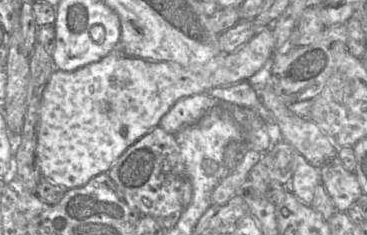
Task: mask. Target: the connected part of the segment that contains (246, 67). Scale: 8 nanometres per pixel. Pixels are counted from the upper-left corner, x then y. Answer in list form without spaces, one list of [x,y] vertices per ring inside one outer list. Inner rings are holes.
[[[266,26],[234,52],[219,54],[207,63],[194,67],[128,57],[120,50],[72,72],[55,69],[44,89],[40,105],[37,162],[42,177],[65,189],[86,185],[93,177],[107,173],[131,145],[159,126],[162,117],[180,99],[248,81],[253,74],[269,65],[274,55],[274,45],[273,28]]]

